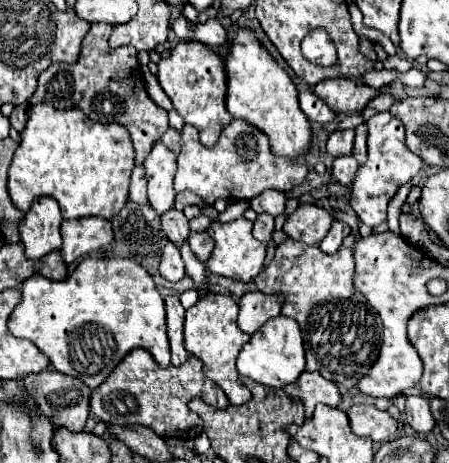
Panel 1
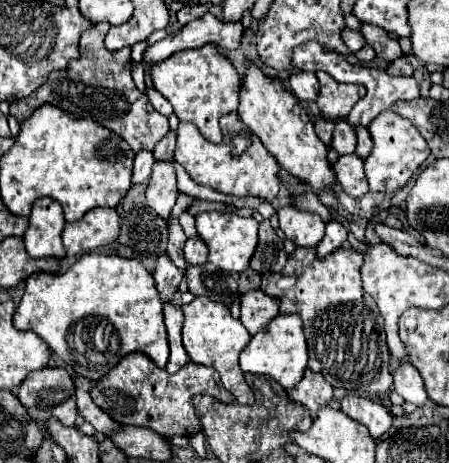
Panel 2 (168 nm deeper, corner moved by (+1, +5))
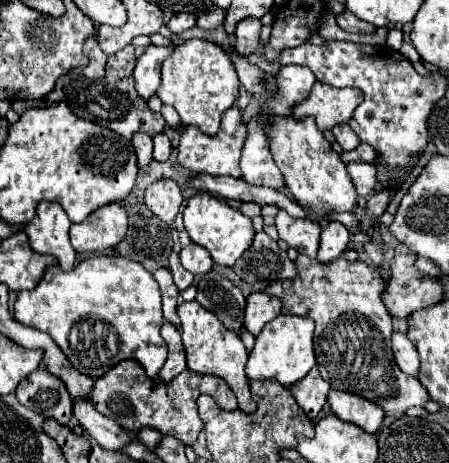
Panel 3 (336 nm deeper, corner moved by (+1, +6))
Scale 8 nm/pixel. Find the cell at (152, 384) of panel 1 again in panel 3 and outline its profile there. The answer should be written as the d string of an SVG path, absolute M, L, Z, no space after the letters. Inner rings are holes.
M120 361L114 369L110 369L110 373L102 375L92 389L94 397L92 397L92 405L106 417L118 421L118 425L130 433L138 433L142 427L152 427L162 433L162 435L172 435L178 441L182 441L184 445L194 445L200 433L200 417L196 411L196 399L202 393L208 393L212 397L216 397L216 401L222 399L222 403L218 403L222 409L226 411L234 411L236 409L236 397L232 393L232 389L214 375L198 375L198 373L190 373L188 369L182 371L180 375L176 375L170 383L160 383L156 387L156 381L146 377L146 373L142 373L142 367L134 361Z

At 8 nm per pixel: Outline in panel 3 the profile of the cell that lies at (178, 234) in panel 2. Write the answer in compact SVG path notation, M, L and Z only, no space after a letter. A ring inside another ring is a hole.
M176 253L170 255L170 271L172 271L172 275L174 275L174 285L178 287L178 291L184 291L184 289L188 289L188 287L192 285L194 277L192 277L186 269L182 269L180 259L178 259Z

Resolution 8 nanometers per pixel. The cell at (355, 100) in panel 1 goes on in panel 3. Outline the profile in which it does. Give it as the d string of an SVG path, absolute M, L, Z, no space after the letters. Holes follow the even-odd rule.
M316 81L310 97L294 107L294 119L314 117L318 129L326 131L338 123L348 123L354 109L362 103L362 91L336 89Z

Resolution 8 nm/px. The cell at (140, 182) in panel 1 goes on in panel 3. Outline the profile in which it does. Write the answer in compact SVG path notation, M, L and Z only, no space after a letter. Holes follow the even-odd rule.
M134 133L132 145L138 155L138 165L146 167L152 161L152 137L148 137L146 133Z

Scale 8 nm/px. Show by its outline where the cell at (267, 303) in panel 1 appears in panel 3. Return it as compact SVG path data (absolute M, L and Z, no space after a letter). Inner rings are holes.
M252 293L246 299L246 311L244 311L244 327L258 335L266 323L270 323L276 315L280 315L282 303L278 297L270 297L266 293Z

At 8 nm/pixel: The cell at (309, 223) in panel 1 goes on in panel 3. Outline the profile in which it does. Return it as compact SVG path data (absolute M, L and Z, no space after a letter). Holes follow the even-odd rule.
M280 211L276 215L276 229L280 233L280 239L284 239L298 253L304 253L312 259L316 257L322 233L322 227L318 223L310 219L296 219L290 217L286 211Z

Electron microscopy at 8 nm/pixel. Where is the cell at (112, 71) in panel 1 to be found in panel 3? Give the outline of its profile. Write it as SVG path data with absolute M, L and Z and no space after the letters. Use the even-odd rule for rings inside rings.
M90 37L84 43L84 53L90 59L90 63L86 67L76 69L76 73L72 73L72 71L64 73L60 77L60 81L56 83L56 87L44 99L38 99L34 103L30 101L28 105L26 105L26 101L22 101L22 107L18 107L20 101L14 101L12 109L16 113L22 113L22 109L28 109L28 107L42 107L42 105L62 101L68 105L68 109L74 115L78 115L86 121L92 121L96 125L108 127L126 139L130 139L134 135L134 131L144 131L150 137L158 135L166 127L166 121L162 121L160 113L152 113L148 109L146 101L142 101L142 97L138 97L138 93L134 89L134 79L132 79L132 69L136 63L134 45L128 45L126 49L120 49L114 55L106 55L106 53L102 53L96 37Z

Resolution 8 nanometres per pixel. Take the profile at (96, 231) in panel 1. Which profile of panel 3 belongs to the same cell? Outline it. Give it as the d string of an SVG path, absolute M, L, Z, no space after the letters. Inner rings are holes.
M108 203L90 213L90 217L78 225L70 227L70 241L78 253L102 253L104 249L116 247L128 231L128 213L120 203Z

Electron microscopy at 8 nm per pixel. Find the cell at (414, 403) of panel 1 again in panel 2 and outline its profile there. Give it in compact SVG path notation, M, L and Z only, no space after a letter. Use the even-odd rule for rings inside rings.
M410 362L400 364L400 366L394 370L394 390L396 390L406 402L416 404L418 408L422 408L422 406L426 404L426 400L428 400L424 382L422 382L418 370L414 370L414 366L412 366Z

